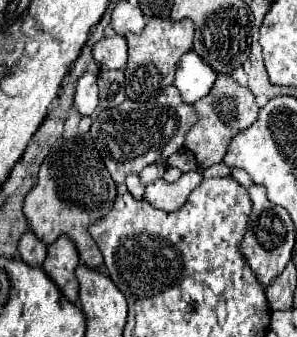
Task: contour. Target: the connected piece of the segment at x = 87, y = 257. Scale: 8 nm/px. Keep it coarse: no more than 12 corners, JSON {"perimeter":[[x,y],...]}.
{"perimeter":[[87,135],[41,163],[23,213],[47,245],[69,235],[87,267],[103,255],[87,227],[117,187]]}

